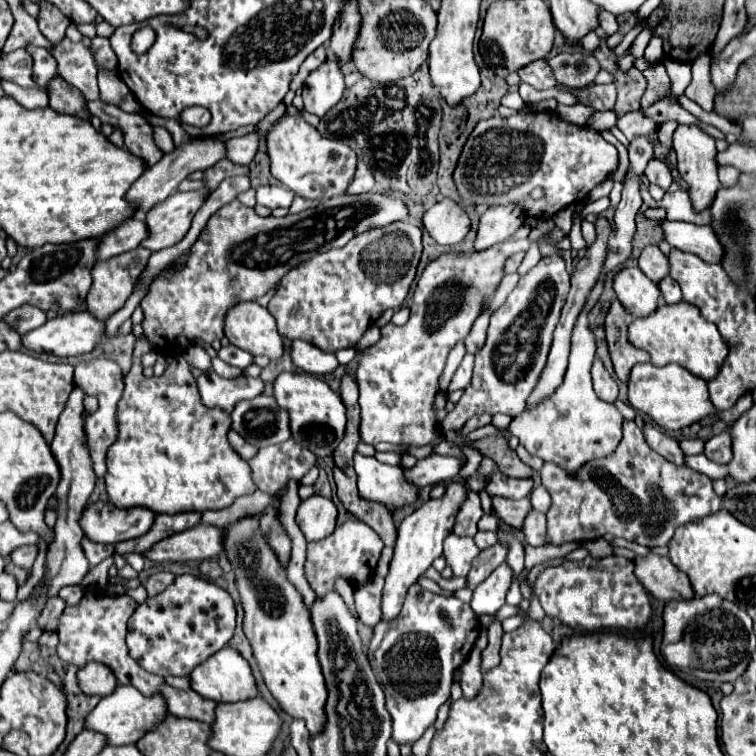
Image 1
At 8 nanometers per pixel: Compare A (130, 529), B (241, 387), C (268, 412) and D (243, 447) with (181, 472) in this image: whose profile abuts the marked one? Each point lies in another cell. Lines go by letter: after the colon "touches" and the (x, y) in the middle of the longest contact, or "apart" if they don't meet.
A: touches (131, 506)
B: touches (202, 402)
C: touches (231, 420)
D: touches (231, 446)

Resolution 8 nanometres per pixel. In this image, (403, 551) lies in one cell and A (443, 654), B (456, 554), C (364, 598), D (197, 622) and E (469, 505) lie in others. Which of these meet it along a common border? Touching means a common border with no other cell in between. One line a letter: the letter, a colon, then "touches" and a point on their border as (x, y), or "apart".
A: touches (402, 605)
B: touches (443, 542)
C: touches (380, 599)
D: apart
E: touches (458, 510)

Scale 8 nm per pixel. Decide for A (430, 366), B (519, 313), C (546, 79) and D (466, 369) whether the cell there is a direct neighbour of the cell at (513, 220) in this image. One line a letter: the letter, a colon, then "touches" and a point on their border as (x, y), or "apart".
A: touches (491, 246)
B: apart
C: apart
D: apart

